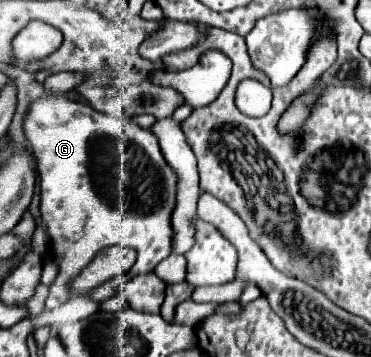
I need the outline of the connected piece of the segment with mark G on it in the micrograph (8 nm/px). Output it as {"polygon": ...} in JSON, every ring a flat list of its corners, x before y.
{"polygon":[[49,94,29,104,25,112,23,130,37,158,37,174,41,178,41,214,49,232,49,242,51,242,49,248,61,258,59,274,49,288,49,298,45,302,45,308,61,306,71,298,73,294,71,280,79,276,81,270,103,248,121,244,137,252,137,262,133,264,129,278,153,272,153,268,171,254,169,216,175,206,177,178,175,172,163,160,157,138,149,130,141,128,135,122,125,122,115,116,101,114,89,104]]}

